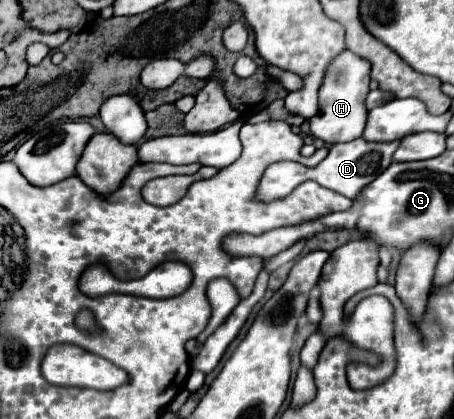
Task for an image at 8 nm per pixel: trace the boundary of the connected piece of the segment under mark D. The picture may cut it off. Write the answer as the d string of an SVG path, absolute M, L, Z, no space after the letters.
M357 138L345 144L333 144L329 148L327 158L321 160L319 166L307 168L307 180L315 180L321 186L331 188L353 200L367 184L373 182L375 176L379 176L393 162L393 152L397 150L397 146L399 146L399 140L383 144L383 142L367 142L365 138Z

